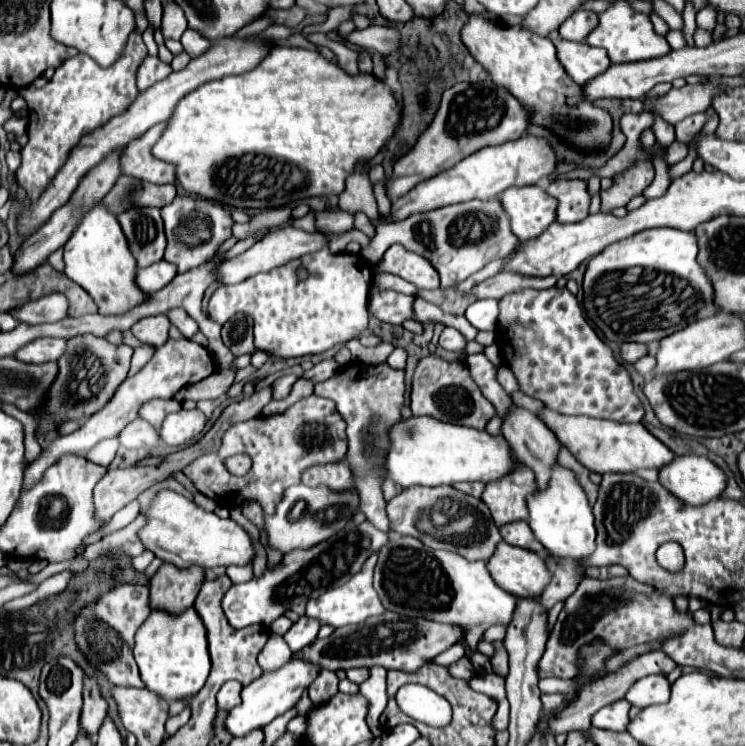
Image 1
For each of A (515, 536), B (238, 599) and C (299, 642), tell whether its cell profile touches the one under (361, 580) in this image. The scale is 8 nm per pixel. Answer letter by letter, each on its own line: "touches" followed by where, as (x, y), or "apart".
A: apart
B: touches (344, 582)
C: touches (313, 618)

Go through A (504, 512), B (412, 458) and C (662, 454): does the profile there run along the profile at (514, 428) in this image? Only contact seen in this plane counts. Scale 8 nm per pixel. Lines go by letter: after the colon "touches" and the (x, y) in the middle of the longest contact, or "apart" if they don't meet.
A: touches (531, 470)
B: touches (509, 444)
C: touches (548, 428)

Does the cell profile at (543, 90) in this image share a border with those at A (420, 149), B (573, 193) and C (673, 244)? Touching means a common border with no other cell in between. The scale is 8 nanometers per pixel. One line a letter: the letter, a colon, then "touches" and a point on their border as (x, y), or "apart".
A: touches (513, 96)
B: apart
C: apart

